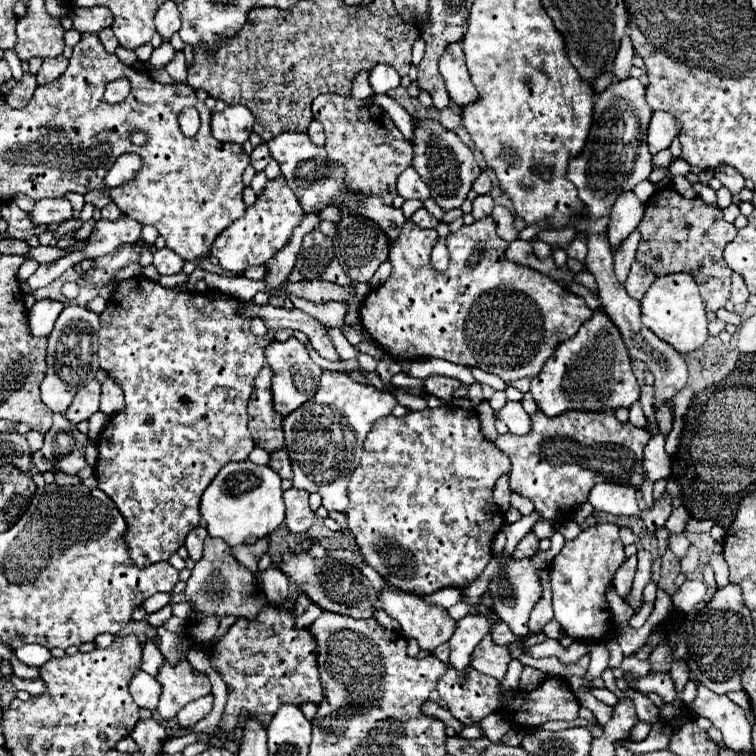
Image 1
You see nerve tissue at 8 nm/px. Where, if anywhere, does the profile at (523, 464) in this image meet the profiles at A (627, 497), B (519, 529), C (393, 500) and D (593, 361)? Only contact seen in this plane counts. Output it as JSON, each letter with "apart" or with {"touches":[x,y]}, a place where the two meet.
{"A":{"touches":[610,482]},"B":{"touches":[538,514]},"C":{"touches":[504,454]},"D":{"touches":[573,410]}}

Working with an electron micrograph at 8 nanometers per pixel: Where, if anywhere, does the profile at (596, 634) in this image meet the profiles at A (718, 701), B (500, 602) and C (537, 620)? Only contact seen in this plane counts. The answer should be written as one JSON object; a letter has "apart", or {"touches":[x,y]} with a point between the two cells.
{"A":"apart","B":{"touches":[553,558]},"C":{"touches":[551,593]}}

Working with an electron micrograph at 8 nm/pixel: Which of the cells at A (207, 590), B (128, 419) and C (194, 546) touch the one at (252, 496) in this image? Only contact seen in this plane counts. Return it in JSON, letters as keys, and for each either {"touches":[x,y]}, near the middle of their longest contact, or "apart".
{"A":{"touches":[221,539]},"B":{"touches":[210,482]},"C":{"touches":[206,529]}}

